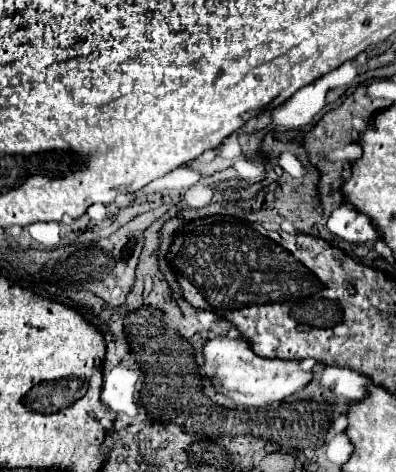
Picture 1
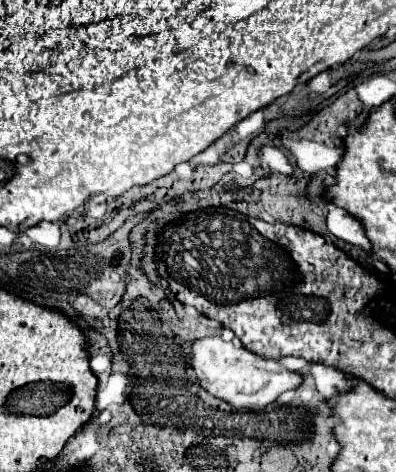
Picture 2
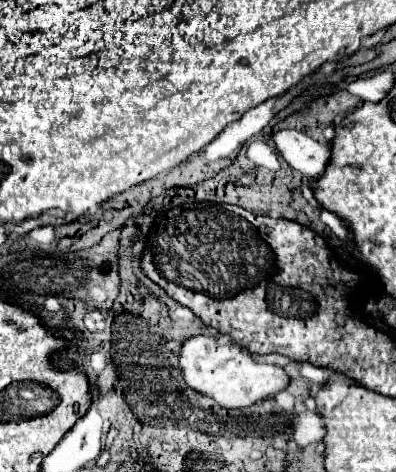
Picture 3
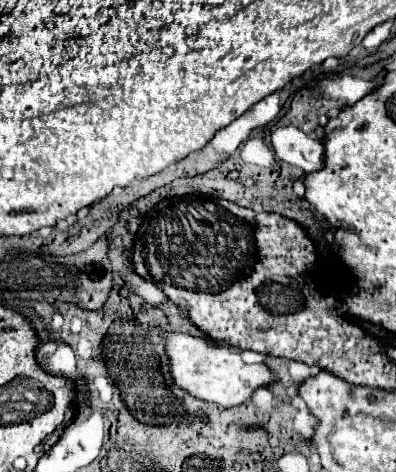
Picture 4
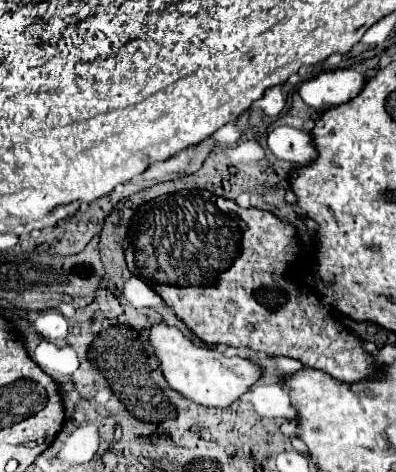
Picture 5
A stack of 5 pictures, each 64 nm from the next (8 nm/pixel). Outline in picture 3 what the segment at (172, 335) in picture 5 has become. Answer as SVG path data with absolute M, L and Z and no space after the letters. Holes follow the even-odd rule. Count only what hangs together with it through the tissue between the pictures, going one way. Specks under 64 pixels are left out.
M192 336L184 342L180 354L182 374L194 390L214 398L224 408L246 408L276 396L290 384L290 376L274 364L256 362L248 350L234 342L220 342L214 336Z

